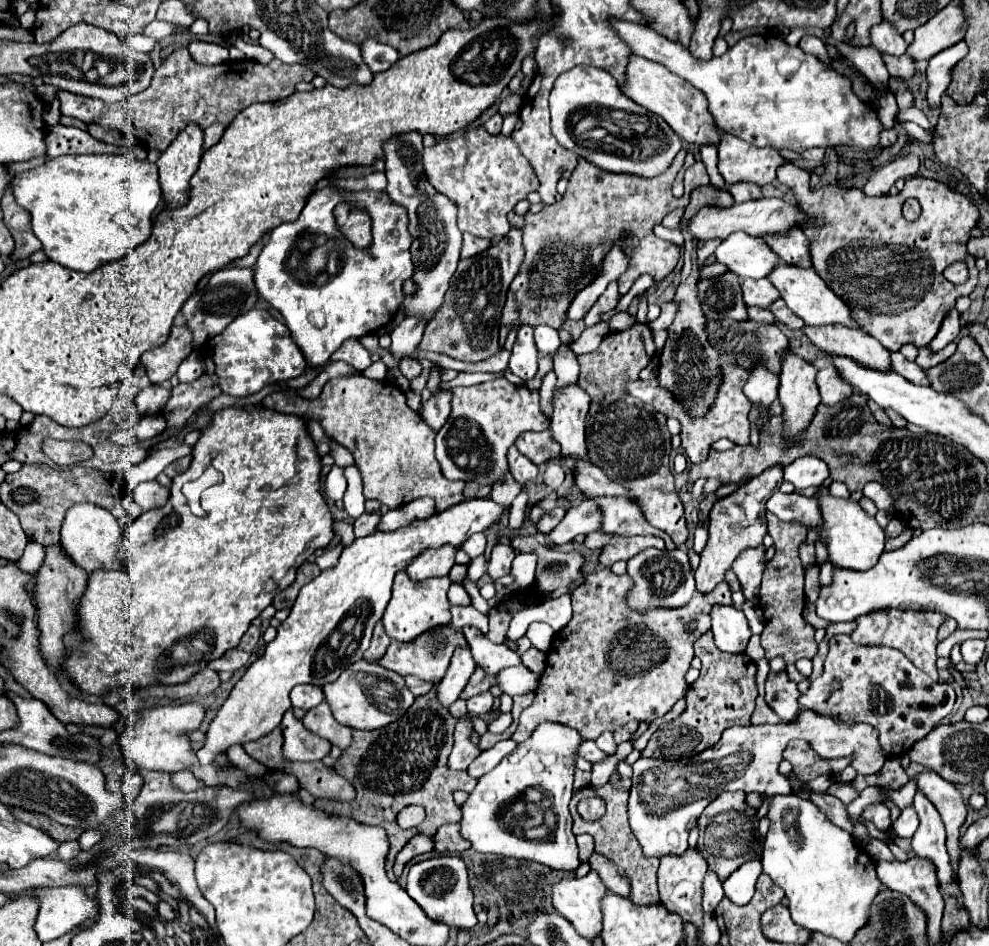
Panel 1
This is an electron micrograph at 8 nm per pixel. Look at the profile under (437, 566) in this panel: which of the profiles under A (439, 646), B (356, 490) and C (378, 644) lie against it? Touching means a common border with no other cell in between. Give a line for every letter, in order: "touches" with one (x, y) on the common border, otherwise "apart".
A: apart
B: apart
C: apart

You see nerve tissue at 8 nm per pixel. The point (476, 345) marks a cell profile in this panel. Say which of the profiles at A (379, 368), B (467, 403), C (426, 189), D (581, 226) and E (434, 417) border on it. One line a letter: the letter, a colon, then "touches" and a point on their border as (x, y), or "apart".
A: apart
B: apart
C: touches (446, 291)
D: touches (510, 285)
E: apart

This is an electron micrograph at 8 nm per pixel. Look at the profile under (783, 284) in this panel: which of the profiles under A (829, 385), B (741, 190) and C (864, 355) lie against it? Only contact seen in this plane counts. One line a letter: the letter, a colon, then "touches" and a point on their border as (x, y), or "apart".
A: apart
B: apart
C: touches (834, 325)

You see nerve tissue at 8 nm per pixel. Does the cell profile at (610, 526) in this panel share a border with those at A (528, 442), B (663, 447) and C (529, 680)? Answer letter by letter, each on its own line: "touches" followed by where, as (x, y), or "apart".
A: apart
B: touches (655, 526)
C: apart

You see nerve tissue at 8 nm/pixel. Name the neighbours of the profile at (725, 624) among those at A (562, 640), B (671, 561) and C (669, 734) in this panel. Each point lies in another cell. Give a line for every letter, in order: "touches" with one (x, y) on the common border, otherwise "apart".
A: touches (712, 609)
B: apart
C: touches (719, 648)

